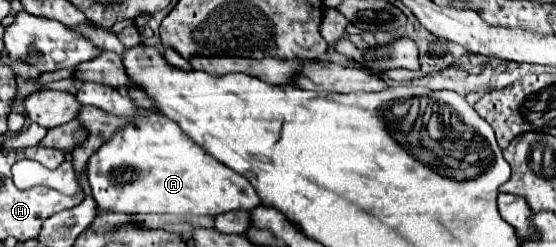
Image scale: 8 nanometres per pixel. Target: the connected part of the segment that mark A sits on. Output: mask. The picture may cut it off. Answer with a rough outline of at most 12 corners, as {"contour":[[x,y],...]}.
{"contour":[[116,89],[130,119],[88,159],[98,209],[214,217],[260,205],[242,175]]}

